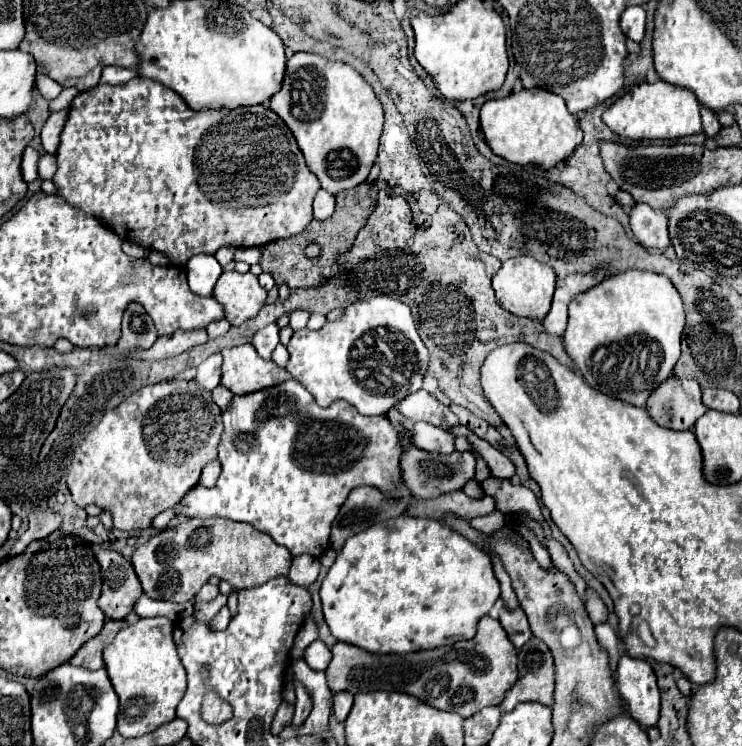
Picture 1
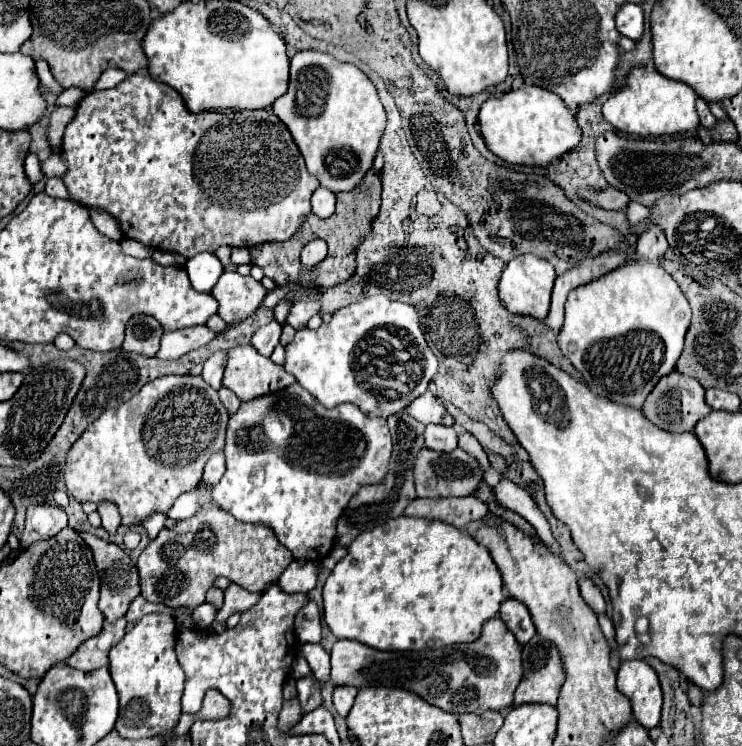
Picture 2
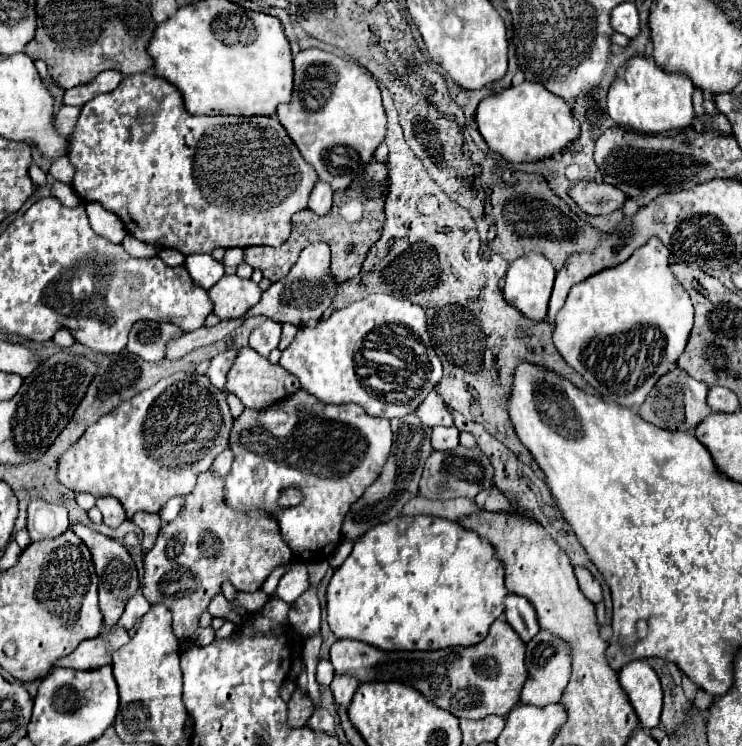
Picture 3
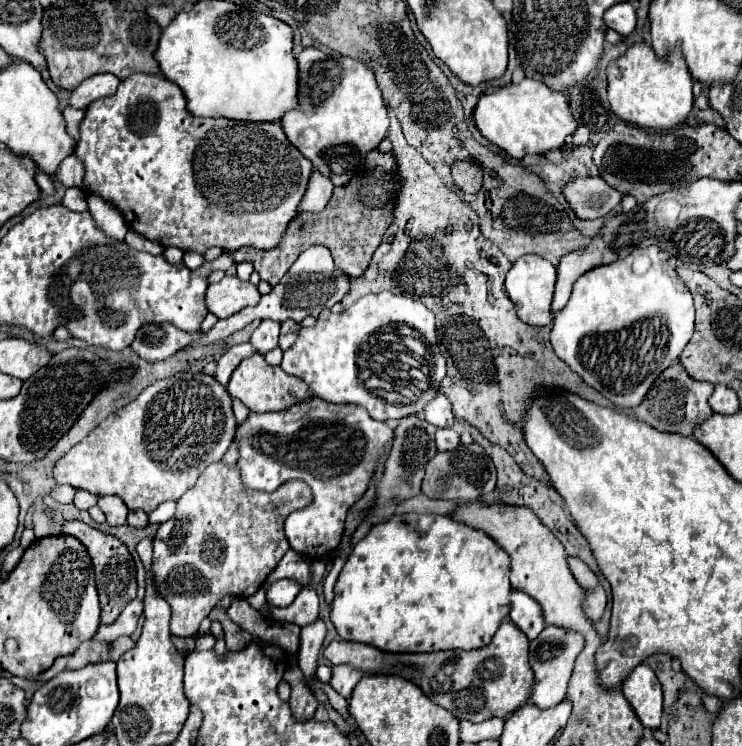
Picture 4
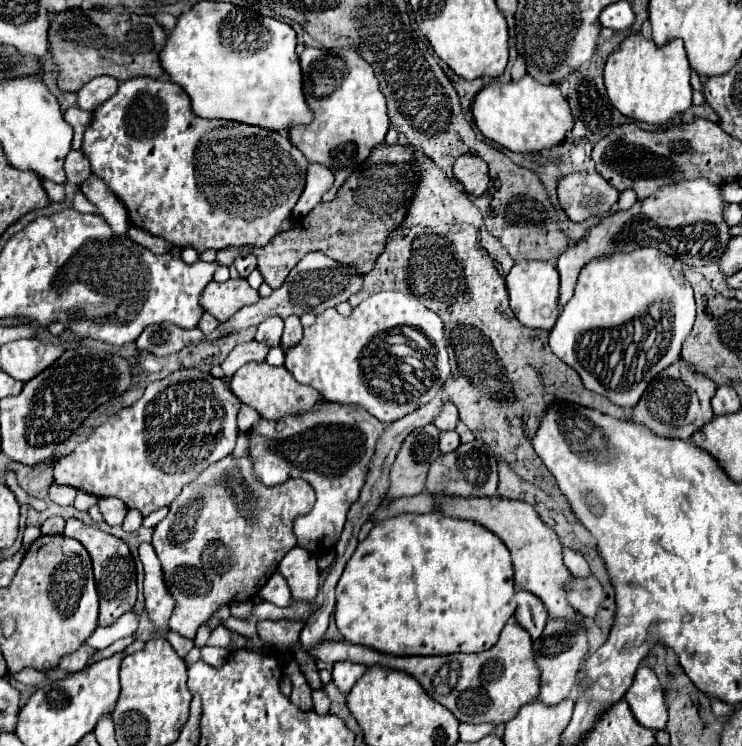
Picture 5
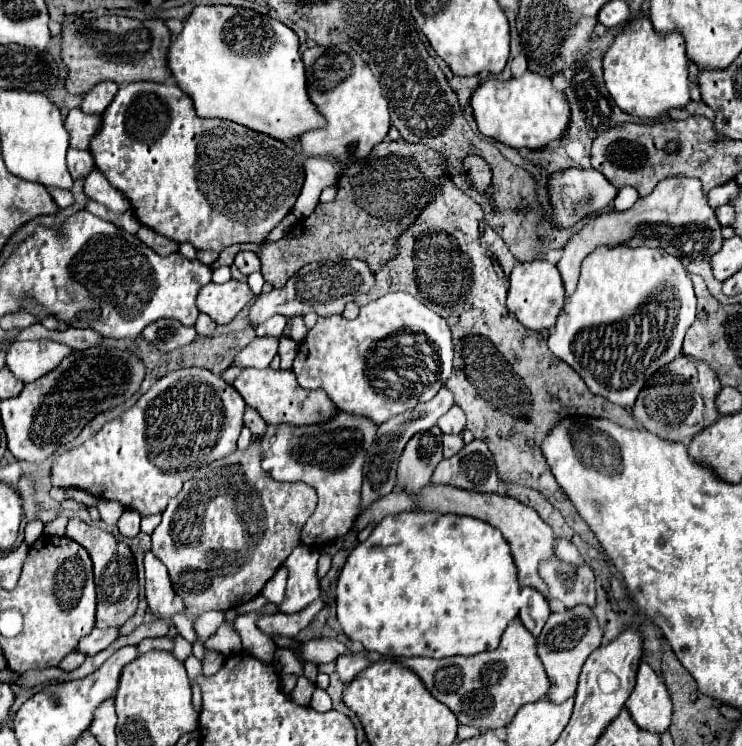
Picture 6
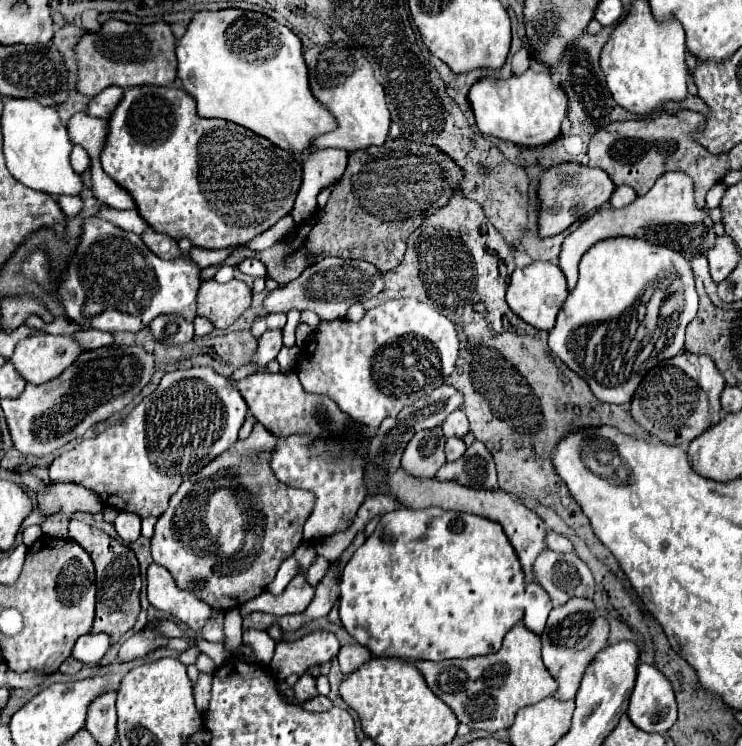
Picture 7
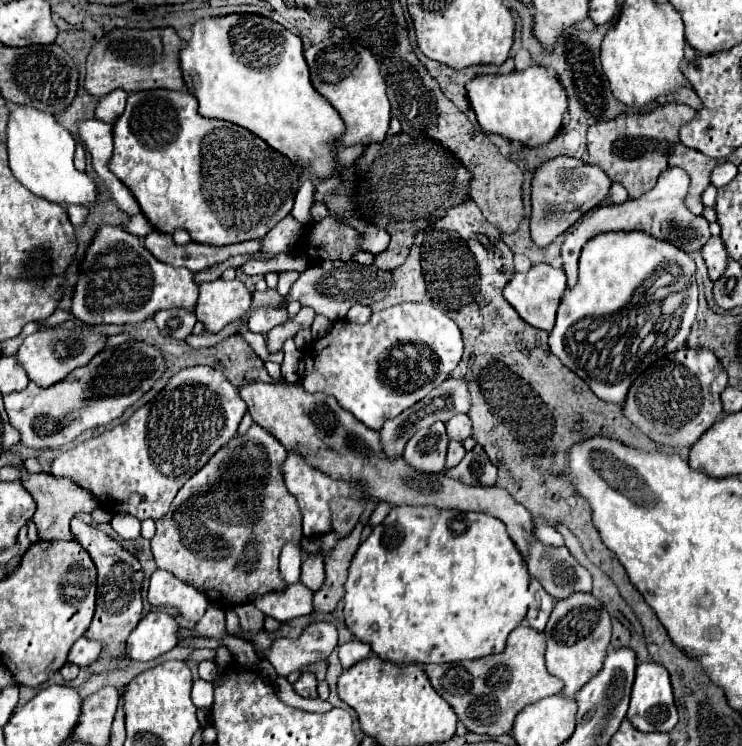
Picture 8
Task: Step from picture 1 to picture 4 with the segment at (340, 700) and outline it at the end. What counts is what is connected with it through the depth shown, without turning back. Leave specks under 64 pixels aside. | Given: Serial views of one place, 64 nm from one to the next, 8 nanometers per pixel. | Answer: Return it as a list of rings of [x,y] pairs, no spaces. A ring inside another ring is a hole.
[[[340,666],[340,668],[332,668],[332,680],[330,686],[344,698],[350,698],[354,686],[358,684],[358,680],[364,676],[364,672],[360,672],[358,668],[348,668],[348,666]]]

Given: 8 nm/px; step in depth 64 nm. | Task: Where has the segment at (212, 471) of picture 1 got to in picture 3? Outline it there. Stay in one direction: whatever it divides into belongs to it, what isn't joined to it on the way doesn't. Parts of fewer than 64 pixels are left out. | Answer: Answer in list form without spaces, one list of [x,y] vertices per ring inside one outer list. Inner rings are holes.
[[[226,448],[212,464],[212,470],[218,474],[218,476],[226,476],[232,468],[232,448]]]

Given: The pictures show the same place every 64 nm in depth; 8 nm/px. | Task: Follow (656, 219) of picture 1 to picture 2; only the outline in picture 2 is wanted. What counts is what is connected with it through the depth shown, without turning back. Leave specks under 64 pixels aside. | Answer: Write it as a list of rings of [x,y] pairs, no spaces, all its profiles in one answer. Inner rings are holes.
[[[638,202],[628,204],[626,216],[629,224],[635,226],[643,222],[648,227],[637,240],[636,258],[600,276],[600,280],[592,280],[592,284],[574,288],[568,294],[564,324],[558,334],[560,350],[596,394],[634,408],[642,408],[646,396],[652,392],[656,382],[674,370],[676,360],[680,358],[680,352],[684,348],[684,336],[692,318],[692,310],[684,292],[660,264],[664,252],[668,250],[668,242],[660,227],[648,222],[648,212],[650,210]]]

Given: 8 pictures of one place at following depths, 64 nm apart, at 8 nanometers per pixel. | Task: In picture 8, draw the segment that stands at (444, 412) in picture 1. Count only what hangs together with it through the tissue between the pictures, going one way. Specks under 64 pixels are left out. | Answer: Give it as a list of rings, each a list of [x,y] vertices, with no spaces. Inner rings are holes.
[[[456,414],[446,422],[448,428],[448,438],[450,440],[460,440],[464,442],[468,436],[472,436],[472,422],[466,414]]]

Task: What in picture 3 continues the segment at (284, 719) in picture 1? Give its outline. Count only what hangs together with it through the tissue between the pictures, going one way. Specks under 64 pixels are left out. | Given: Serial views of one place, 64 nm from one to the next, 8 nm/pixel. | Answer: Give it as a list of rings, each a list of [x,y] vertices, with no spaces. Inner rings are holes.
[[[296,688],[288,702],[288,726],[292,726],[292,728],[304,726],[308,722],[308,718],[312,716],[314,708],[316,706],[312,706],[308,696],[304,696],[304,692],[300,692],[300,688]]]

